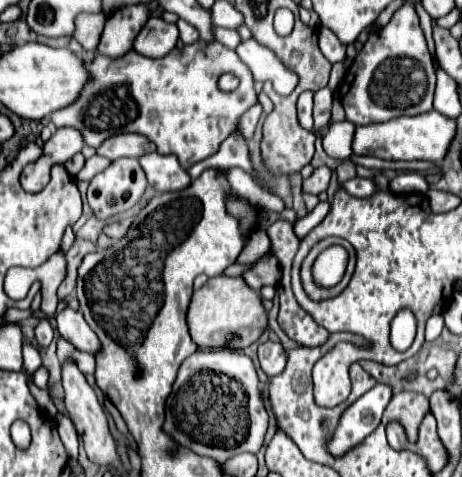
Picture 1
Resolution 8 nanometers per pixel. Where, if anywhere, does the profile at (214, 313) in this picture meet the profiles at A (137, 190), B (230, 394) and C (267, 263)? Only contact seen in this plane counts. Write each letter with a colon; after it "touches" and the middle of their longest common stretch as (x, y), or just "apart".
A: apart
B: touches (221, 347)
C: touches (249, 284)

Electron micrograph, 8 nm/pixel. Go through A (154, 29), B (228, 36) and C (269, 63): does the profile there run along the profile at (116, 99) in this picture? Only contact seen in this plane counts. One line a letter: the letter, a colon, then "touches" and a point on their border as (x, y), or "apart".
A: touches (153, 57)
B: touches (224, 45)
C: touches (245, 64)

